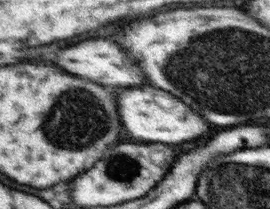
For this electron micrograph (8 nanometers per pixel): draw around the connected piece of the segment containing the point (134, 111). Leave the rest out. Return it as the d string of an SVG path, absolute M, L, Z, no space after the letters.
M146 85L142 89L128 89L122 93L122 97L118 97L118 105L122 105L122 125L126 125L126 131L136 141L184 143L184 141L208 137L212 129L210 123L206 123L198 113L194 113L180 99L156 87Z

